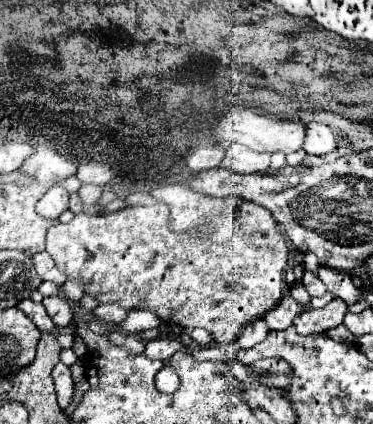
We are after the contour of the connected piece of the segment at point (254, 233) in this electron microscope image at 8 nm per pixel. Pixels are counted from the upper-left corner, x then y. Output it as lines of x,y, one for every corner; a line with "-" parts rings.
243,201
241,211
237,213
235,233
233,233
231,241
225,241
225,243
211,243
205,237
173,233
173,231
169,231
167,219
169,219
169,209
167,209
165,203
155,203
151,207
125,207
121,211
107,213
107,215
85,215
85,213
79,213
69,223
57,223
57,225
53,225
49,229
45,251
53,257
53,261
57,263
57,269
63,271
67,275
67,279
81,279
81,283
85,283
85,293
95,297
99,305
101,303
115,303
115,305
121,305
127,311
129,309
145,309
145,311
153,311
163,323
169,323
169,325
203,327
203,329
209,331
209,335
213,337
215,343
231,343
233,339
237,339
237,335
241,333
241,329
245,325
249,325
251,321
263,317
267,311
271,311
281,301
281,295
283,295
281,291
285,289
283,273
285,273
285,267
287,267
287,259
289,259
289,247
287,247
287,239
285,239
283,231
279,229
277,221
271,217
271,213
265,207
259,207
255,203

